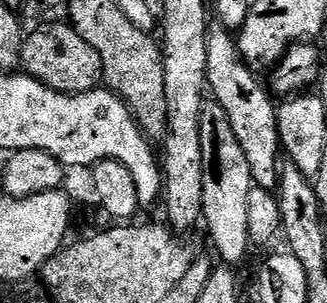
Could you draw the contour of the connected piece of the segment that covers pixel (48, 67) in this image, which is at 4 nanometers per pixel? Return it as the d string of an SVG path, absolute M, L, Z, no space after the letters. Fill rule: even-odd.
M69 23L42 25L25 34L22 42L21 68L27 77L34 77L57 93L87 93L99 88L102 80L100 55Z

